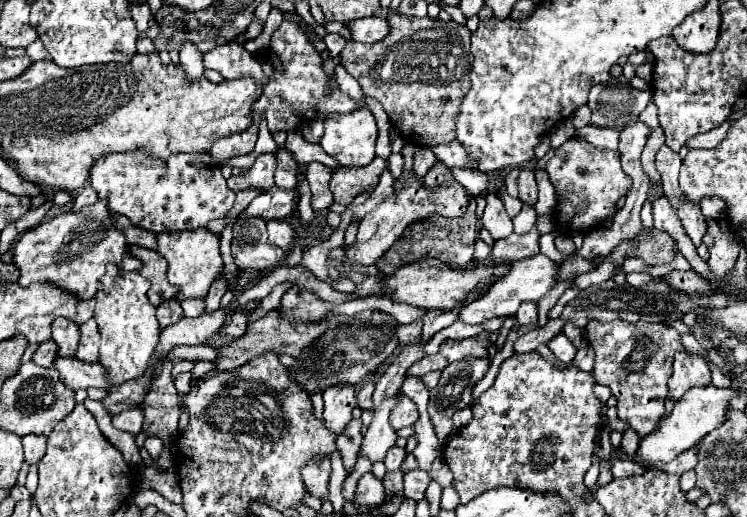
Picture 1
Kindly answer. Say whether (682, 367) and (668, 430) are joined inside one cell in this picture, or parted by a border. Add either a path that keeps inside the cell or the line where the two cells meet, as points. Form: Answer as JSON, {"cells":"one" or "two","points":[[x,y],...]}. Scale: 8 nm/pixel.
{"cells":"two","points":[[666,412],[670,412],[673,409],[675,402],[678,402],[679,398],[685,395],[685,392],[688,392],[691,388],[698,387]]}

